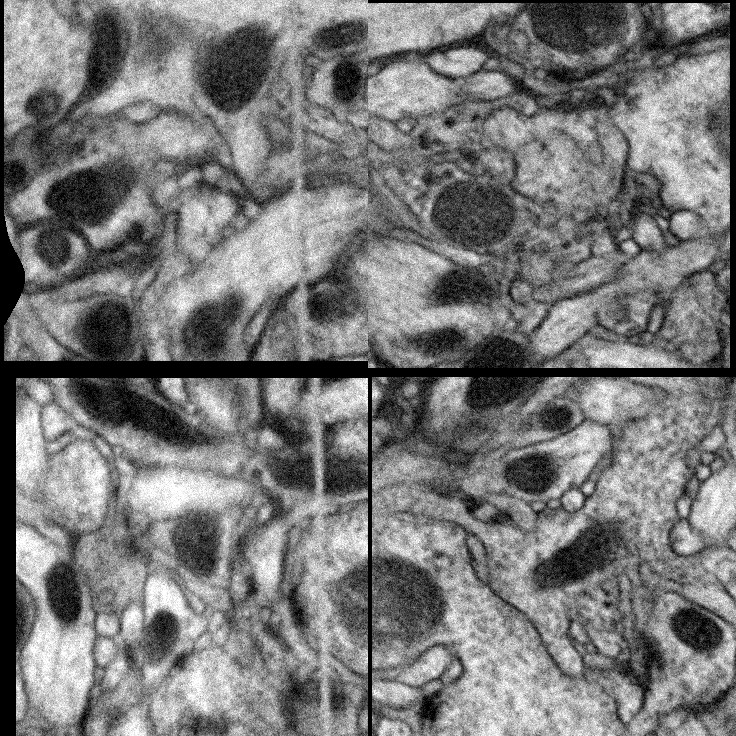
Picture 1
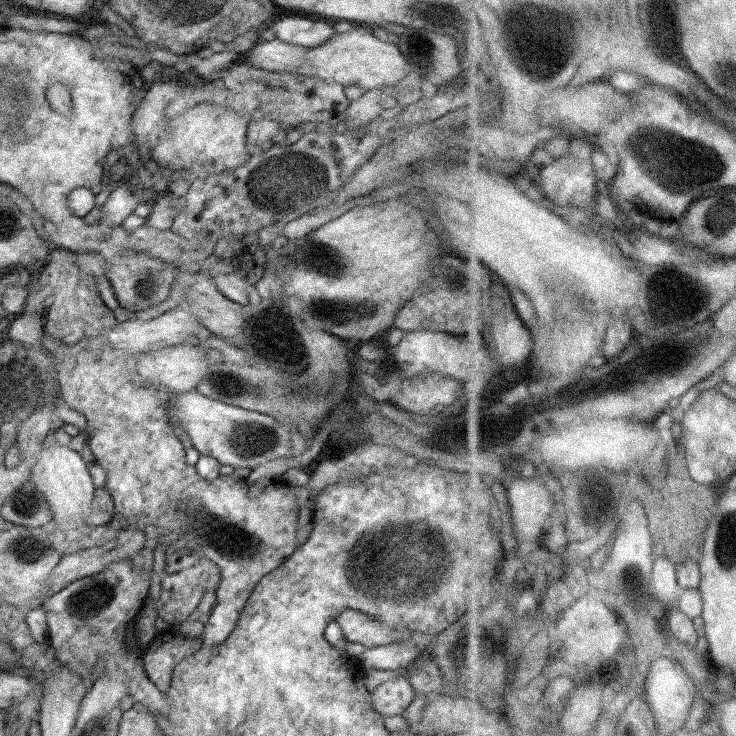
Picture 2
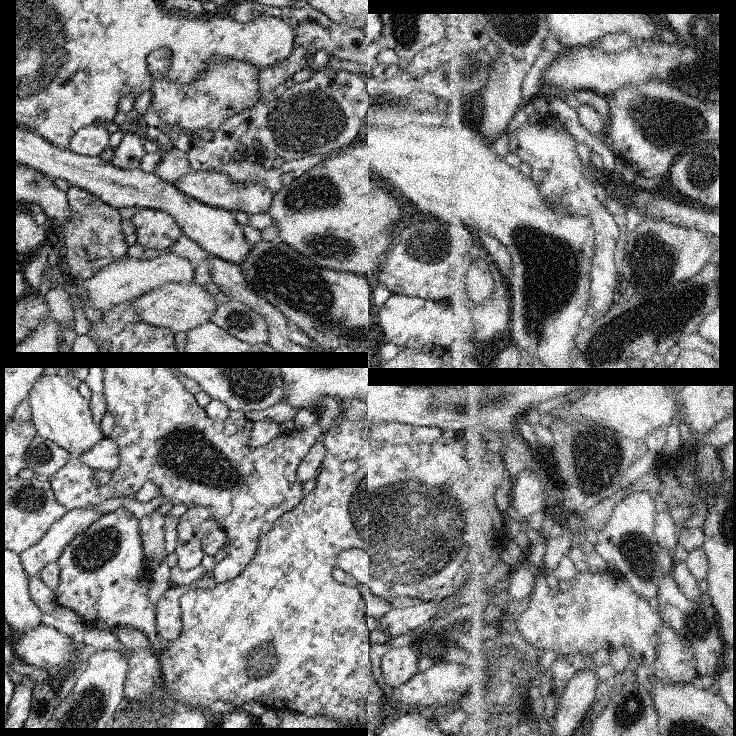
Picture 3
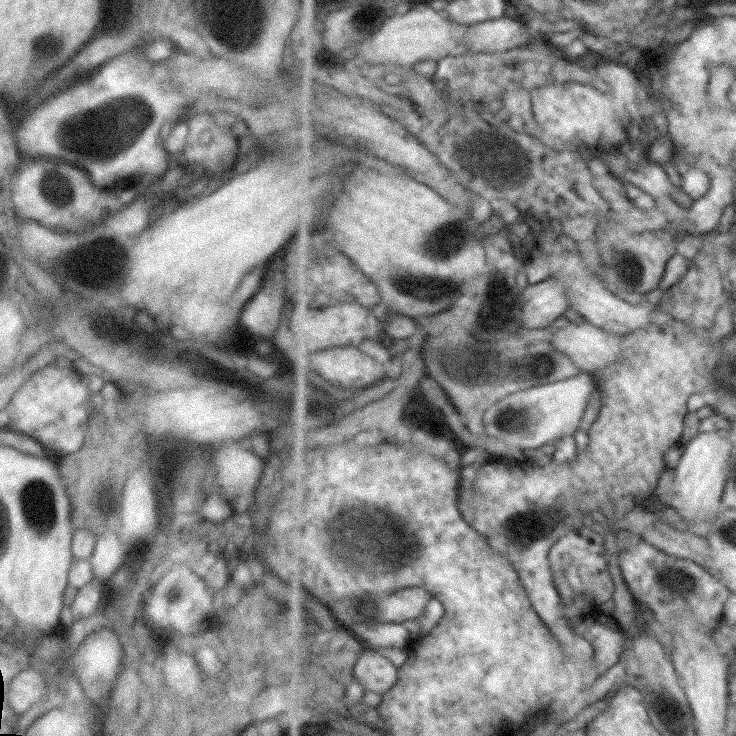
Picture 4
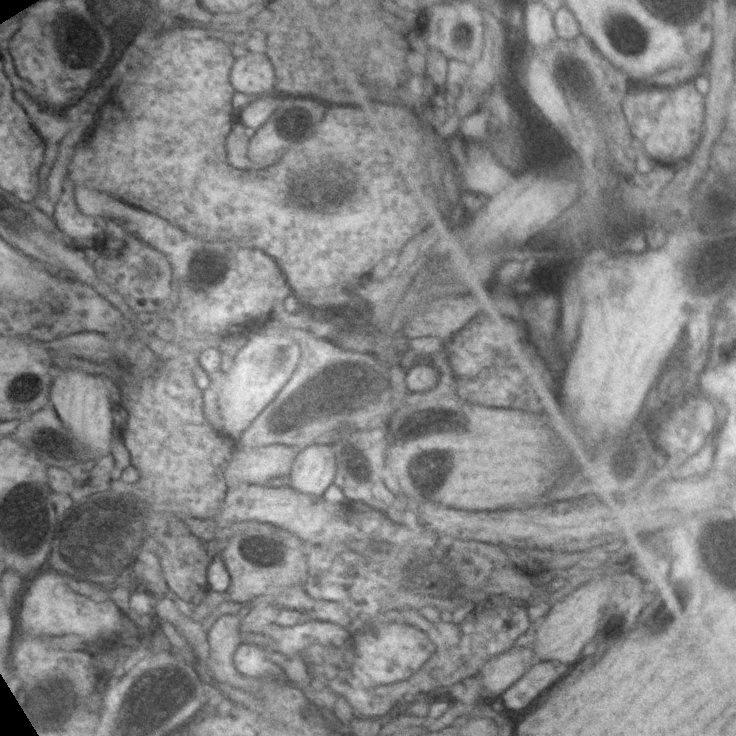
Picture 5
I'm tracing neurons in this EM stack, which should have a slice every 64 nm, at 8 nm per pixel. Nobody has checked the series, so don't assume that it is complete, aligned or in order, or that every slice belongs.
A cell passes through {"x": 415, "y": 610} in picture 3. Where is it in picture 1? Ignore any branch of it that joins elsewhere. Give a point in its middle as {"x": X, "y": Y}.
{"x": 392, "y": 694}

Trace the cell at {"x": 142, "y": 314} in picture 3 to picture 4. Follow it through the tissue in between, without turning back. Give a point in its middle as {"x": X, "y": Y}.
{"x": 589, "y": 349}

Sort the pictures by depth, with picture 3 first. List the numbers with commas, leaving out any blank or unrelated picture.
3, 1, 2, 4, 5

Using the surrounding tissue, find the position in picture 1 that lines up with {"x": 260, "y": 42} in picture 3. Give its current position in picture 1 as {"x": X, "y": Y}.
{"x": 514, "y": 135}

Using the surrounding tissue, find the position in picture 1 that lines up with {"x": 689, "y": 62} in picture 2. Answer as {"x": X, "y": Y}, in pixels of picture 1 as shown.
{"x": 79, "y": 94}

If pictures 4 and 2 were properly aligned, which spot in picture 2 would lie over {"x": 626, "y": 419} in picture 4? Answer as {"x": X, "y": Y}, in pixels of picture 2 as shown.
{"x": 146, "y": 437}

